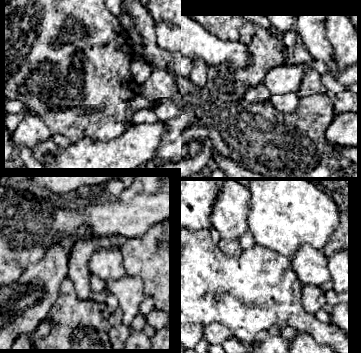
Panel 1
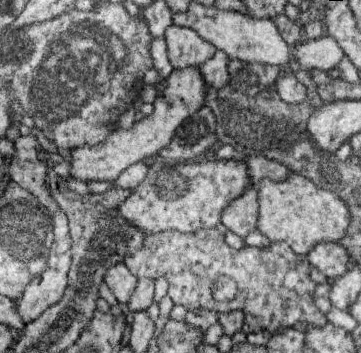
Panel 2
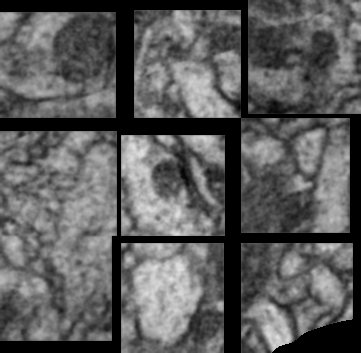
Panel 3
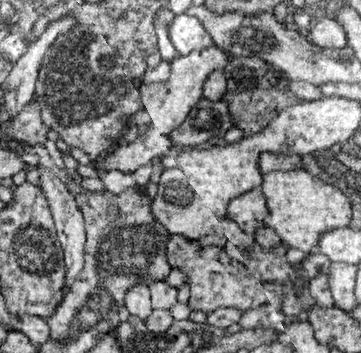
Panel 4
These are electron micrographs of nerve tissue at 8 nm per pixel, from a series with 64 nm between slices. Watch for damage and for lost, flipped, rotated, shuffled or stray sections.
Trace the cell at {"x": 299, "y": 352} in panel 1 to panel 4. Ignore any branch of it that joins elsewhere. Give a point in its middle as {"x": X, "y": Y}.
{"x": 338, "y": 330}

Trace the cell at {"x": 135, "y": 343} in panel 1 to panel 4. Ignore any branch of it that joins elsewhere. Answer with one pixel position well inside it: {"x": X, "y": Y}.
{"x": 159, "y": 322}

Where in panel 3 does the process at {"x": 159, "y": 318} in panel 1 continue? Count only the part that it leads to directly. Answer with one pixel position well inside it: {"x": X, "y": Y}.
{"x": 47, "y": 194}

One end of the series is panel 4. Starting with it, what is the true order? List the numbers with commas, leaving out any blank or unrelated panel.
4, 2, 3, 1

